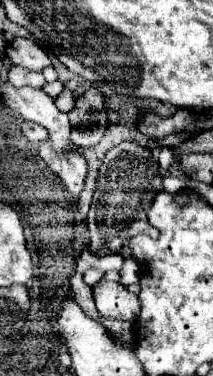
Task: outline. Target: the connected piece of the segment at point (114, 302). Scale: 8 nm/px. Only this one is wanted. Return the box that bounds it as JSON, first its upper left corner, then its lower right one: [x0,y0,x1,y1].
[92,279,140,321]

